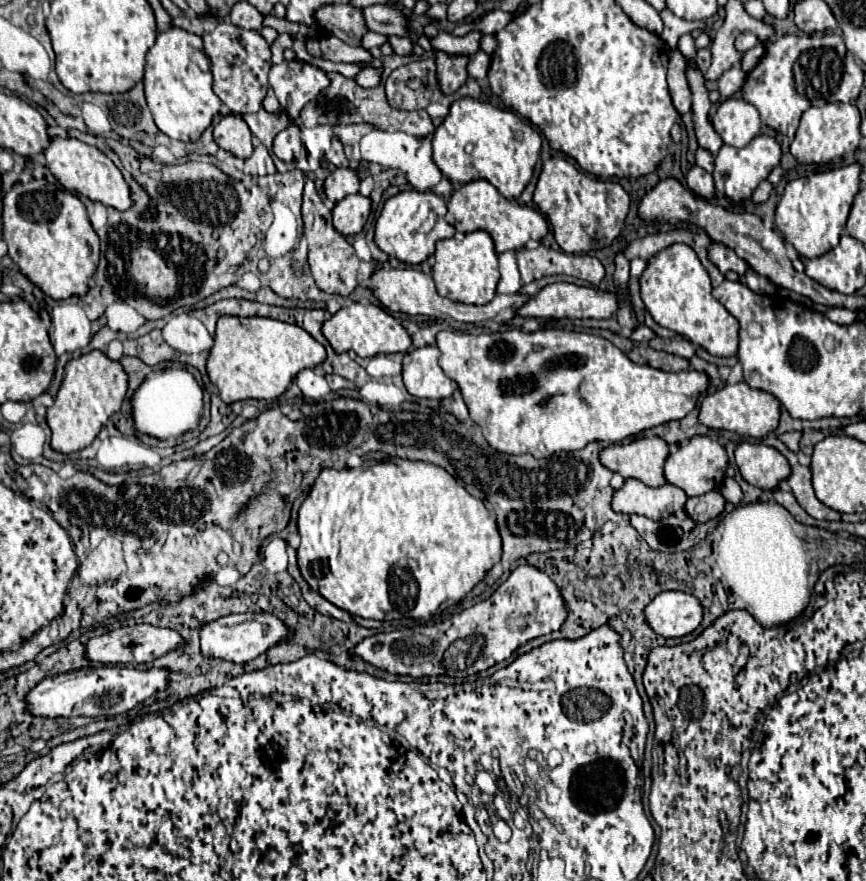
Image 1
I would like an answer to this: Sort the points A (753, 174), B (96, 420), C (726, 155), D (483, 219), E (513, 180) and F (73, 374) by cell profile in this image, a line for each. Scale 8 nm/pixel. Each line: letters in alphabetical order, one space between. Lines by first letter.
A C
B F
D
E

